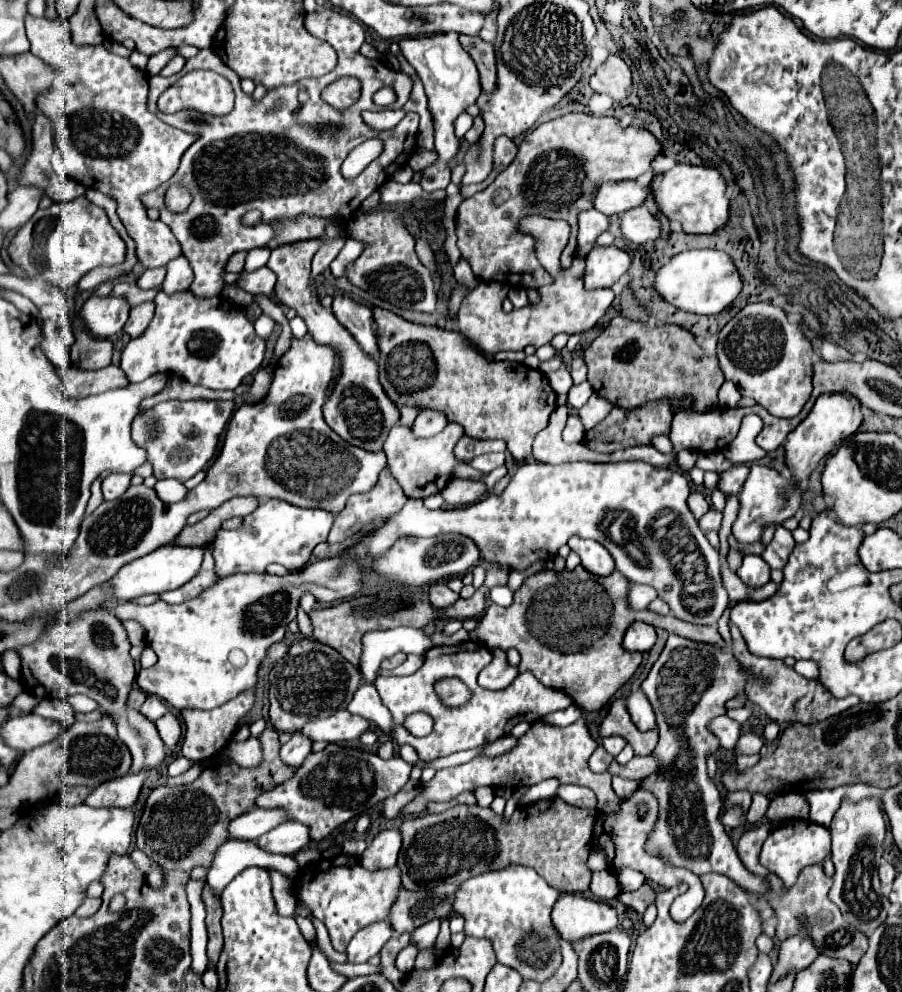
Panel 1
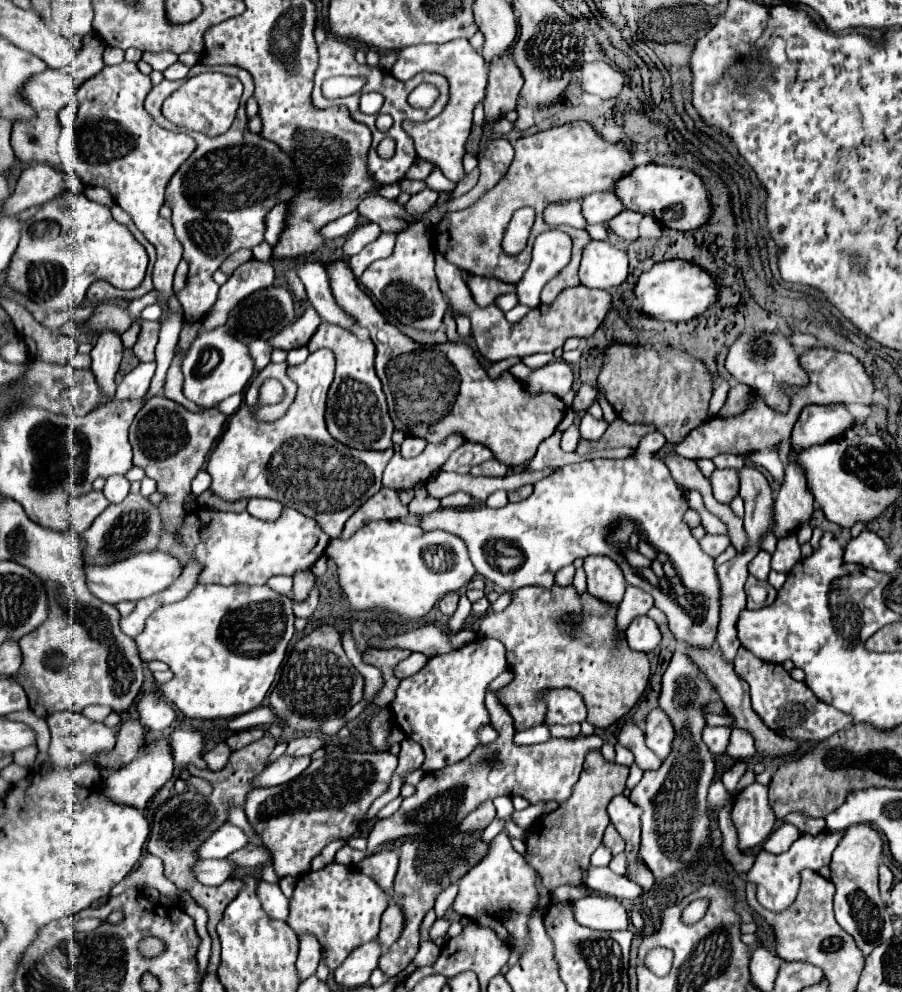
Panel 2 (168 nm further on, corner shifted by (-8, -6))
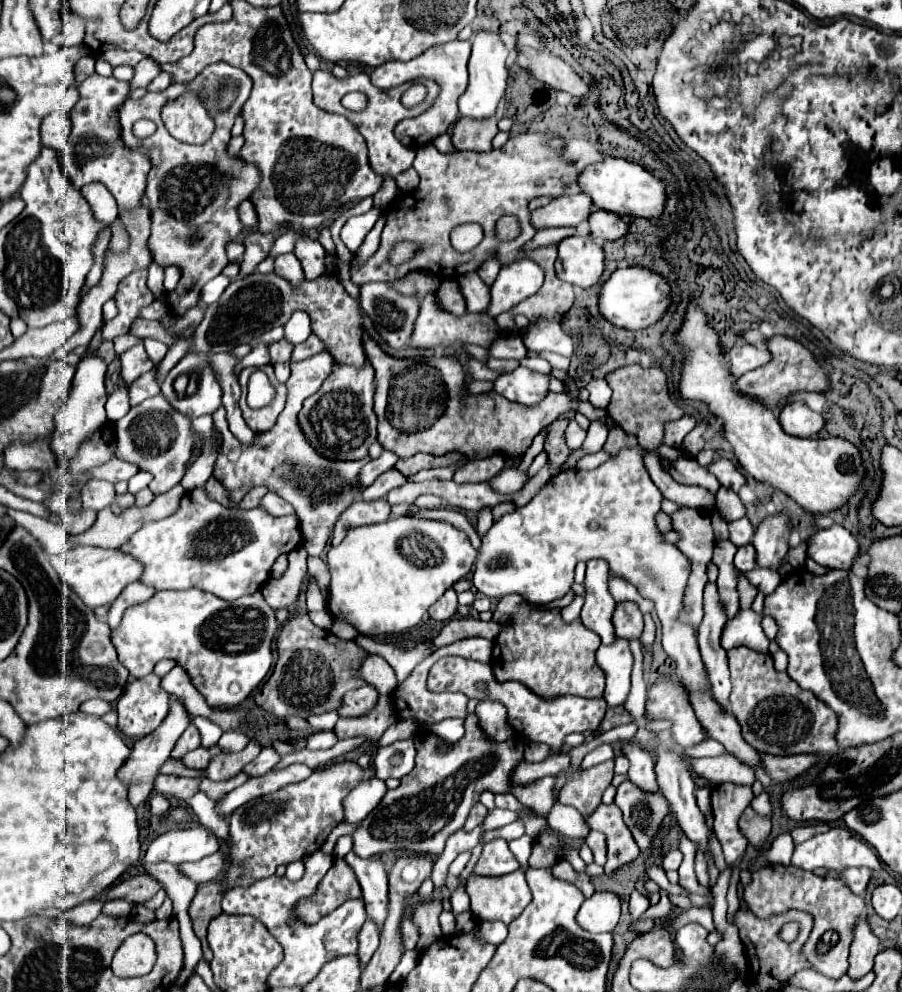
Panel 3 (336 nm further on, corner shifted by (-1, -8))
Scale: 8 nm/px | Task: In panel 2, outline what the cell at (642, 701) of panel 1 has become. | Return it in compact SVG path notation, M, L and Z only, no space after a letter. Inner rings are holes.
M654 708L646 716L644 734L646 734L646 746L664 760L670 754L670 746L674 740L674 728L670 724L670 718L660 708Z

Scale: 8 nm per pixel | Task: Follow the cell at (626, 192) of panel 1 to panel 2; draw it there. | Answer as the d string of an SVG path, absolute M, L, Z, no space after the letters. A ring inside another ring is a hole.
M594 192L582 200L582 214L588 224L610 222L612 216L618 216L626 208L620 204L620 198L614 192Z

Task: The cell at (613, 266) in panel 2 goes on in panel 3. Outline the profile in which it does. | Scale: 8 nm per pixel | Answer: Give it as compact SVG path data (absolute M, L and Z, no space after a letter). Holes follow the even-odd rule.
M569 236L557 244L555 272L561 280L579 288L591 288L599 282L603 270L603 248L591 236Z

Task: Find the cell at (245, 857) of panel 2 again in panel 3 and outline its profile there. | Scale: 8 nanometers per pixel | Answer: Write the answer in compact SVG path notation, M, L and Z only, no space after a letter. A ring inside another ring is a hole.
M217 852L217 854L205 856L197 862L183 862L183 864L179 864L179 870L193 882L205 884L205 882L217 878L225 870L225 856Z

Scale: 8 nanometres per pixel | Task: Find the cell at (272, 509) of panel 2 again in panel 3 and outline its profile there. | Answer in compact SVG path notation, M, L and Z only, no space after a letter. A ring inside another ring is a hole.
M269 492L265 494L265 498L261 500L261 506L269 512L269 514L275 514L275 516L285 516L285 514L295 514L293 506L289 506L289 502L285 502L283 498L279 498L277 494Z

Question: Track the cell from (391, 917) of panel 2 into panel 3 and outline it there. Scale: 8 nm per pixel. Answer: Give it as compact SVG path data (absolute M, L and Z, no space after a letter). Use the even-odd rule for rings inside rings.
M367 920L359 932L359 950L357 950L357 956L359 956L359 962L361 966L367 966L367 962L371 960L373 952L377 950L379 946L379 930L377 930L377 924Z

